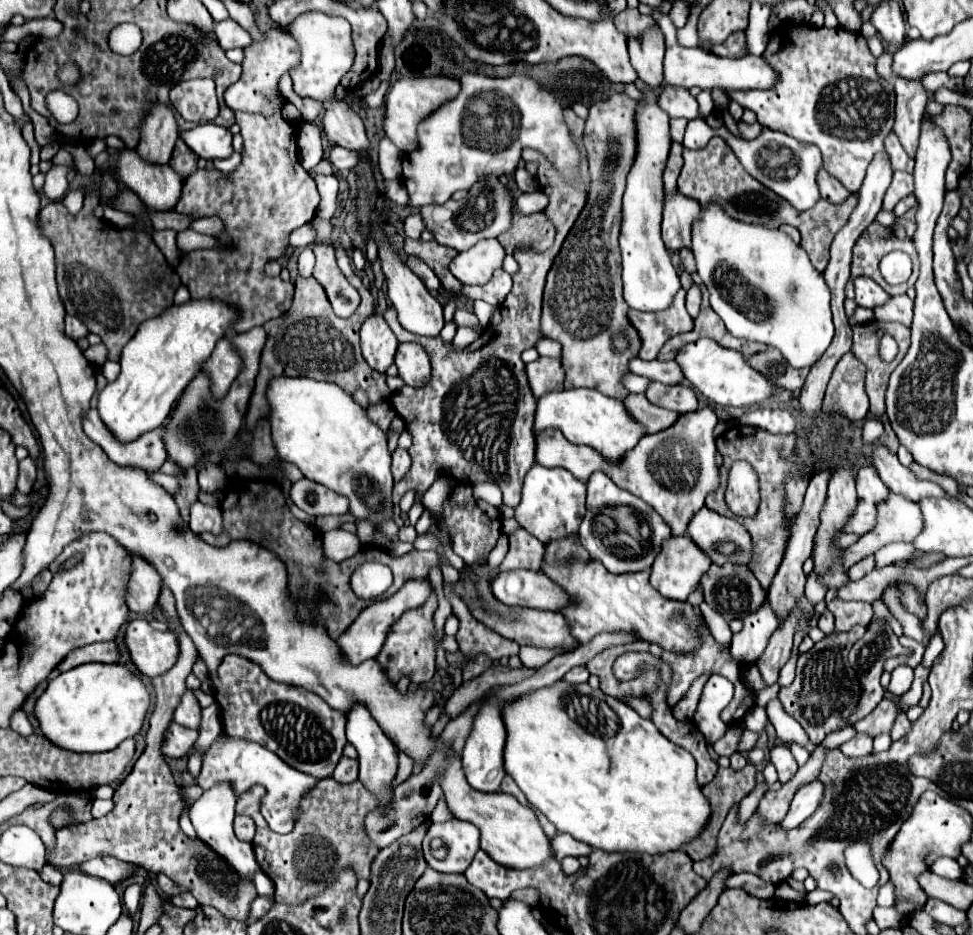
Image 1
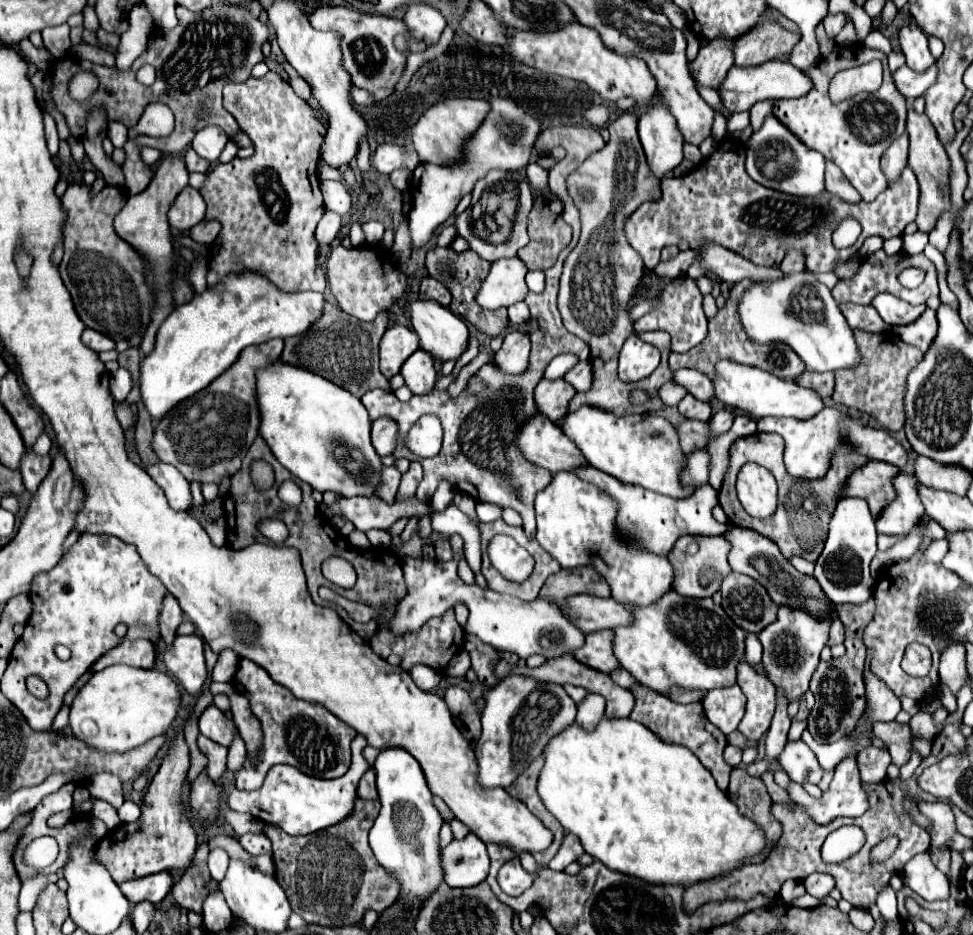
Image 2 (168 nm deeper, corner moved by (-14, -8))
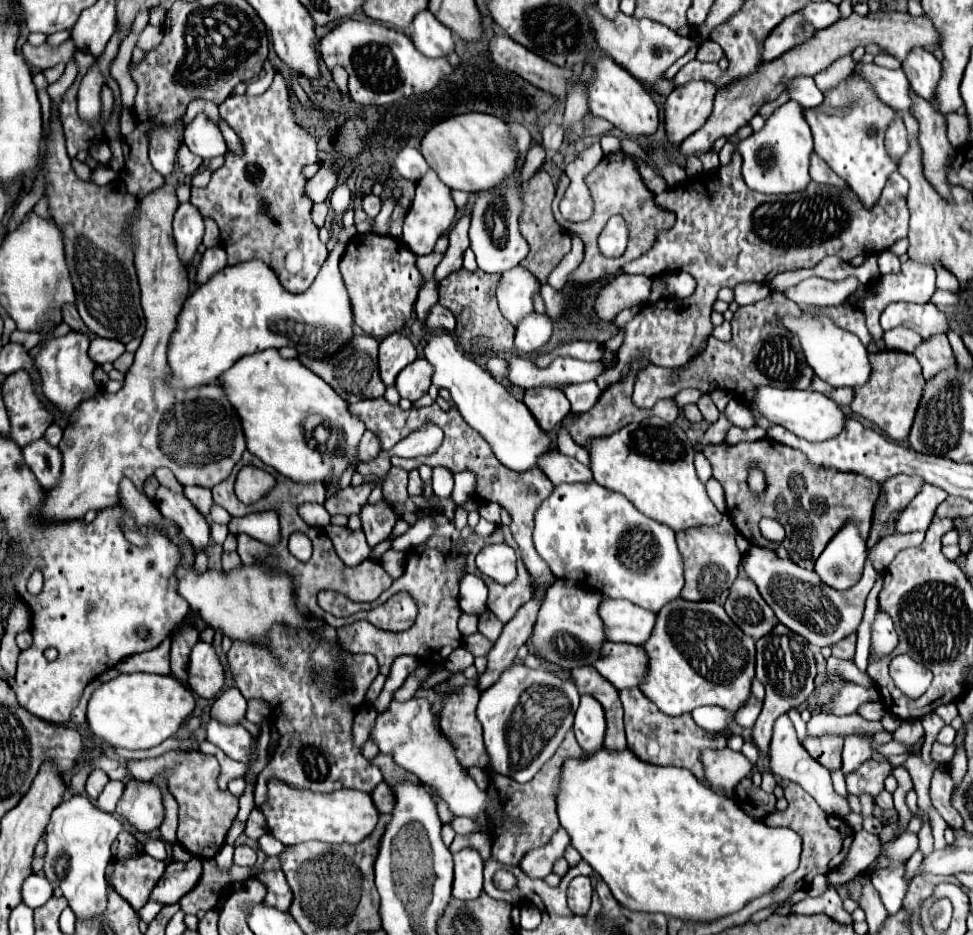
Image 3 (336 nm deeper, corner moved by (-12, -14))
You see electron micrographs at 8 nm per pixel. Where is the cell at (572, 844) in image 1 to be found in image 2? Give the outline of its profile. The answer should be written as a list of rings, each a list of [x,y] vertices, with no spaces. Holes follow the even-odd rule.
[[[566,835],[560,851],[556,853],[556,857],[550,861],[550,869],[556,869],[556,871],[564,871],[570,863],[578,861],[580,857],[584,855],[584,849],[580,845],[580,841],[574,837],[574,835]]]

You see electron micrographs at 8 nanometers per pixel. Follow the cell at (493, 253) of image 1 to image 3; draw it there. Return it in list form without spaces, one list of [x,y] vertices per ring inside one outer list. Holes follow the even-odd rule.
[[[520,265],[502,273],[502,279],[496,291],[502,315],[512,325],[518,325],[526,315],[534,313],[532,297],[538,289],[540,289],[538,279]]]

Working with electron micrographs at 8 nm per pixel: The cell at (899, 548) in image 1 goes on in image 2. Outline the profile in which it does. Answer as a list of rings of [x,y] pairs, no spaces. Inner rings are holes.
[[[942,539],[942,541],[932,541],[932,543],[928,545],[928,549],[922,551],[920,559],[922,559],[924,563],[940,563],[946,551],[948,551],[948,541],[946,541],[946,539]]]

